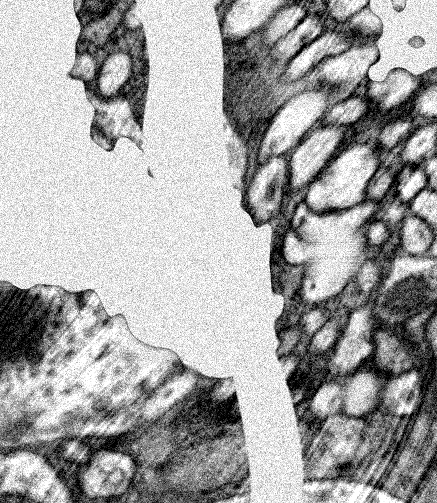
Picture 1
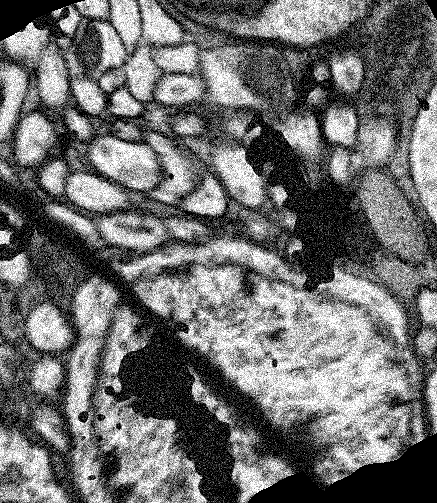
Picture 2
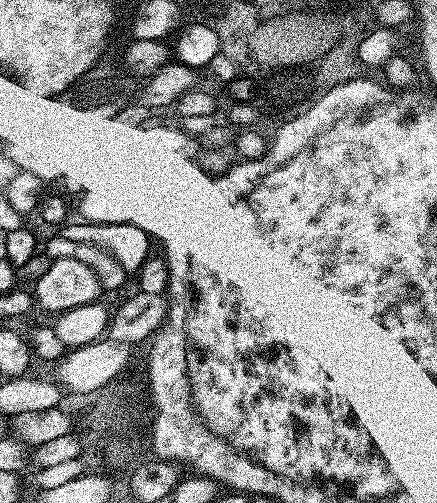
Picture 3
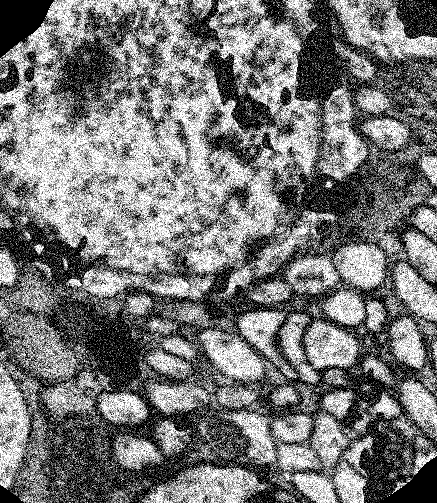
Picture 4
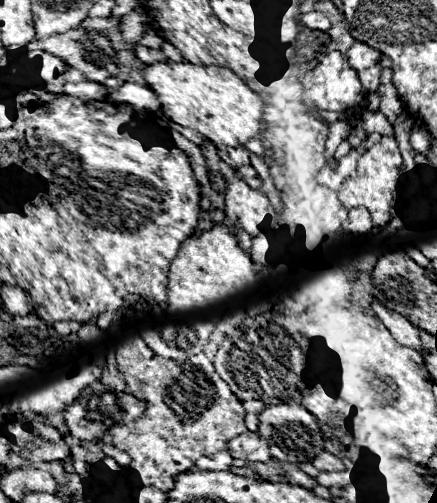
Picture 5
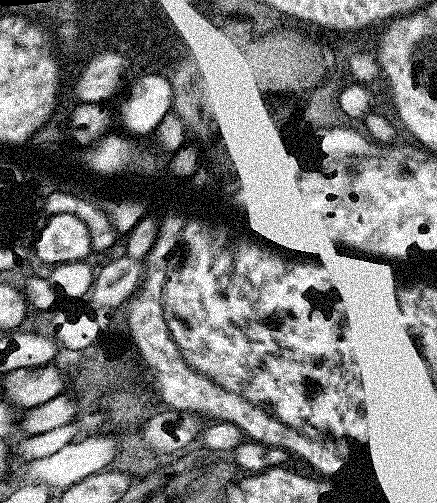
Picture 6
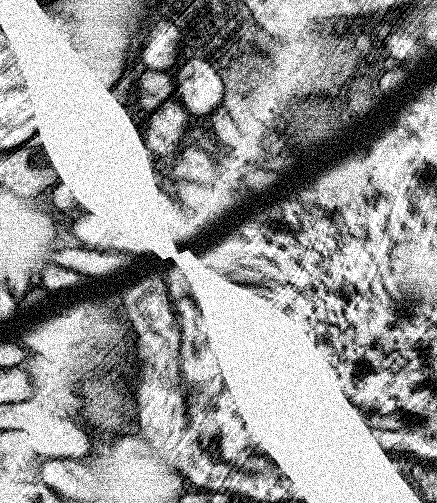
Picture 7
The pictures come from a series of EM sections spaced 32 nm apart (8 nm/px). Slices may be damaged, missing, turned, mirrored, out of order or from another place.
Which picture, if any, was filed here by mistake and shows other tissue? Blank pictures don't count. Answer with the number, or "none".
5

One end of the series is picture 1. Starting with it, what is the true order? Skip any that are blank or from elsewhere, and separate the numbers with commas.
1, 2, 4, 3, 6, 7

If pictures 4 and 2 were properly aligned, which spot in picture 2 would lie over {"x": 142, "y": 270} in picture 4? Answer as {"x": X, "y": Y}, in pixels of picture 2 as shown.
{"x": 285, "y": 285}

